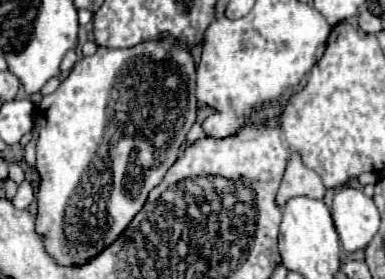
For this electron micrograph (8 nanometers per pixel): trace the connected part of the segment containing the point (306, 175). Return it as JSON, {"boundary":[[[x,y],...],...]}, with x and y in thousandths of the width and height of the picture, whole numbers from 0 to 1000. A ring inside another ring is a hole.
{"boundary":[[[761,556],[756,584],[735,627],[725,692],[719,692],[719,735],[735,742],[766,699],[792,699],[808,713],[839,713],[844,685],[849,677],[839,670],[834,634],[823,620],[813,620],[803,599],[792,599],[782,584],[777,556]]]}

